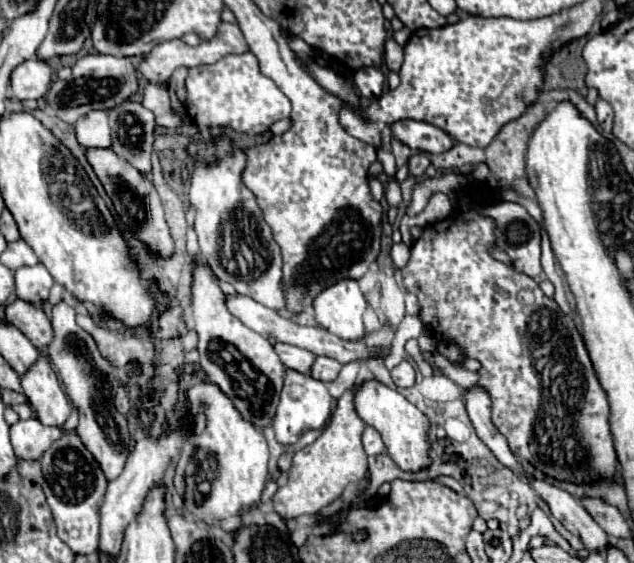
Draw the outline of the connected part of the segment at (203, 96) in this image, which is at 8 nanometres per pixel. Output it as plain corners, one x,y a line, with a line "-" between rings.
249,51
241,55
227,55
215,65
189,69
185,107
189,117
201,129
233,129
235,133
247,135
265,133
271,123
287,119
291,113
291,101
269,77
259,71
259,63

